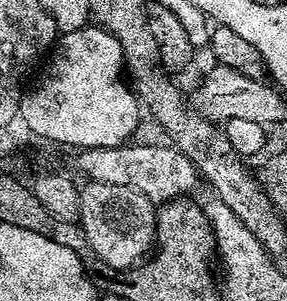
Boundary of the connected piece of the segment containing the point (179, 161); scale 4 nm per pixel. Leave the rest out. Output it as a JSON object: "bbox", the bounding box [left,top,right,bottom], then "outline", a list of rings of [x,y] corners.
{"bbox":[76,142,198,202],"outline":[[[129,142],[113,148],[85,148],[77,151],[76,168],[85,181],[97,180],[133,188],[153,202],[165,202],[176,197],[187,197],[198,181],[196,167],[177,148],[160,144]]]}

